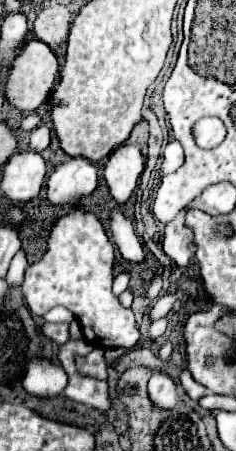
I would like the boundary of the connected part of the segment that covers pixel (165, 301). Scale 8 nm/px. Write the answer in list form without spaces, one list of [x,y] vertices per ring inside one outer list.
[[[177,291],[174,294],[166,294],[158,298],[157,302],[150,310],[150,319],[154,321],[166,317],[174,303],[180,300],[183,296],[184,293],[182,291]]]

